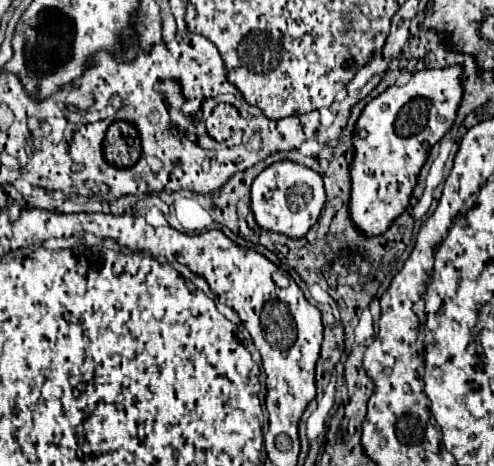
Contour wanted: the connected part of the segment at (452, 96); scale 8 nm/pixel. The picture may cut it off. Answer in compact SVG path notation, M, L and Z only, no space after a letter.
M459 65L417 71L409 83L393 85L365 105L353 131L353 161L349 165L349 219L361 235L383 235L409 207L429 149L455 121L463 97L461 71Z

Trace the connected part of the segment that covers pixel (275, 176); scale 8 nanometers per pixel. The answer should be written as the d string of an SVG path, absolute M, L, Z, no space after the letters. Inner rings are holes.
M281 161L267 167L251 185L251 211L257 225L265 231L281 233L289 239L305 237L307 231L317 223L323 205L325 189L321 175L293 161Z

